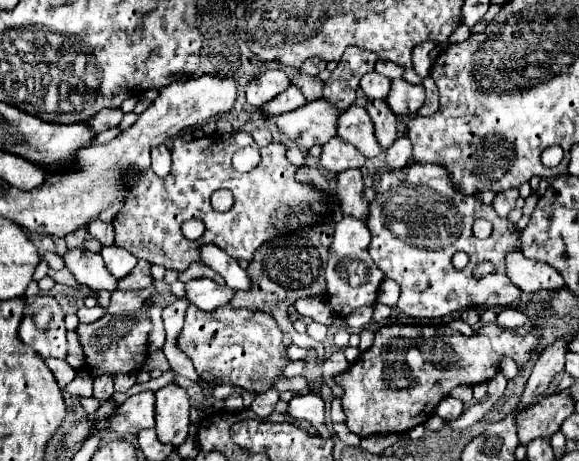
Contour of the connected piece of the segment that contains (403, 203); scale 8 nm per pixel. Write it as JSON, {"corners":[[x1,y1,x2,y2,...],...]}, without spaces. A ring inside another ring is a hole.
{"corners":[[412,163,398,171,384,169,378,175,374,175,372,187,376,191,376,199,370,203,370,219,366,219,368,229,372,233,368,253,374,259,374,263,380,267,380,271,400,285,402,291,400,291,400,301,396,305,400,313,414,319,434,319,470,305,478,305,478,307,510,305,520,297,522,291,510,283,504,269,506,253,520,249,520,243,518,243,520,233,516,231,516,225,508,223,506,219,500,219,494,207,482,203,478,195,462,193,458,185,454,185,452,175,450,171,446,171,446,167,436,163],[480,217,488,219,494,225,492,235,482,241,472,235,472,223],[456,251,464,251,470,255,470,263,462,271,452,267,452,255],[484,261,490,261,496,267,496,271,476,281,472,277,472,269]]}

